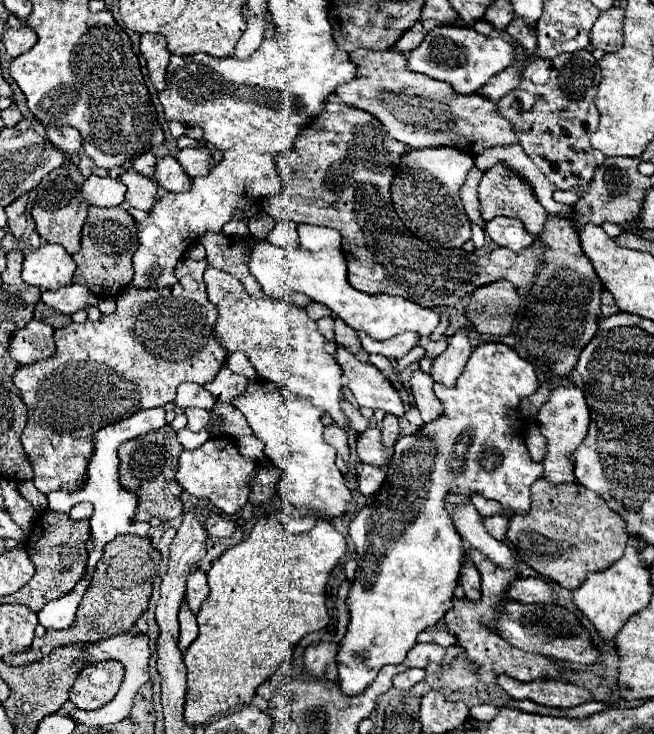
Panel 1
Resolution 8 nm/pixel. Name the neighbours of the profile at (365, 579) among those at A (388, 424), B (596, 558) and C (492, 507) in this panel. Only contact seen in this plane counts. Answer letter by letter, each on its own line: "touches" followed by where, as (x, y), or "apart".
A: touches (395, 443)
B: touches (531, 500)
C: touches (489, 499)

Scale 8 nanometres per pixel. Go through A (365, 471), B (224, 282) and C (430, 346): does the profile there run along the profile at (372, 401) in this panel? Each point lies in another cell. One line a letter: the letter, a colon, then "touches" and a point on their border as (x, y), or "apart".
A: apart
B: touches (340, 368)
C: apart

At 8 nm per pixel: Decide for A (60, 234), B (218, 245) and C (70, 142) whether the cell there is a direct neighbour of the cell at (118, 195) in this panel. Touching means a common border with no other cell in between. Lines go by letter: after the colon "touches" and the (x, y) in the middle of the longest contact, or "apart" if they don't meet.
A: touches (81, 195)
B: apart
C: apart

